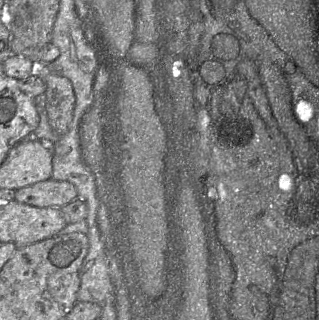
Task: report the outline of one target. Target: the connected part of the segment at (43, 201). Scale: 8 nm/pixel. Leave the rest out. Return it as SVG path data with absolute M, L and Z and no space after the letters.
M53 178L15 191L16 201L36 207L62 208L75 198L77 198L77 191L72 183Z

